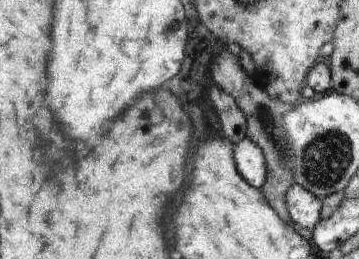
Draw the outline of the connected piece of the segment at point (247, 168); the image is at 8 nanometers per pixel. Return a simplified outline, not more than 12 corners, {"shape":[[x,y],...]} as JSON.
{"shape":[[248,136],[234,144],[238,173],[261,189],[266,159]]}

